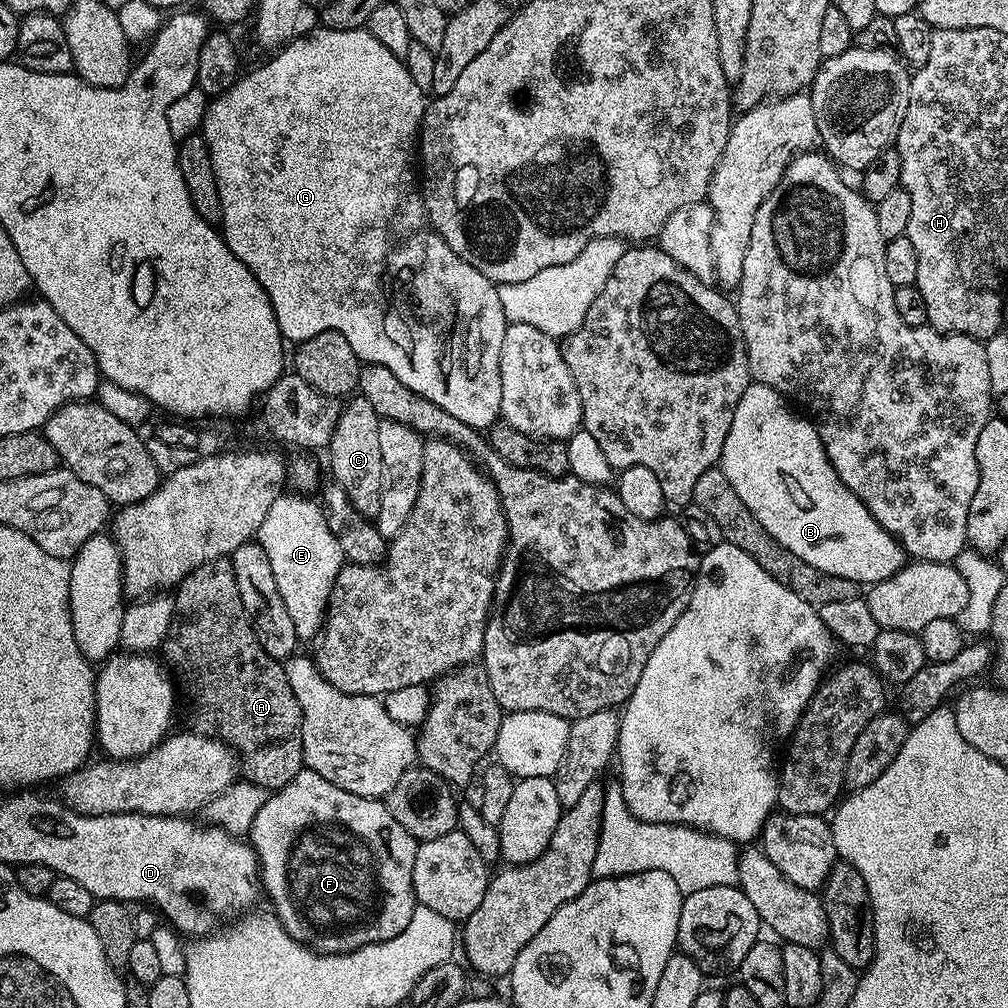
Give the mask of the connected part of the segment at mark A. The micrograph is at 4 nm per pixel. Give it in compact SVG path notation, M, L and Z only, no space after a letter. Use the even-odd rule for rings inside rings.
M231 559L198 566L175 589L174 618L163 652L163 663L188 687L197 714L238 753L238 768L247 783L275 790L300 772L304 767L302 706L290 690L283 663L270 658L258 642L238 594Z

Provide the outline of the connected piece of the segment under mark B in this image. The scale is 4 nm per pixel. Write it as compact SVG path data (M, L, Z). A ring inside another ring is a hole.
M755 382L749 383L748 389L742 394L742 398L734 410L734 422L730 422L730 434L726 434L726 442L722 446L722 454L720 455L718 466L726 474L726 482L730 482L730 486L734 486L734 491L738 494L738 498L742 498L742 502L746 502L746 510L750 510L750 514L754 514L754 518L758 518L758 522L762 522L762 526L766 526L770 538L782 542L782 546L786 546L786 550L790 550L790 554L798 554L798 558L804 559L805 562L810 562L810 566L818 566L818 570L826 570L826 574L838 574L838 578L850 578L855 584L861 586L871 586L890 578L906 563L904 547L877 522L874 514L870 514L870 510L866 510L864 501L859 500L844 485L842 478L838 478L838 474L822 446L815 423L807 415L804 415L805 417L799 416L798 413L791 412L788 407L790 407L789 401L770 386Z

